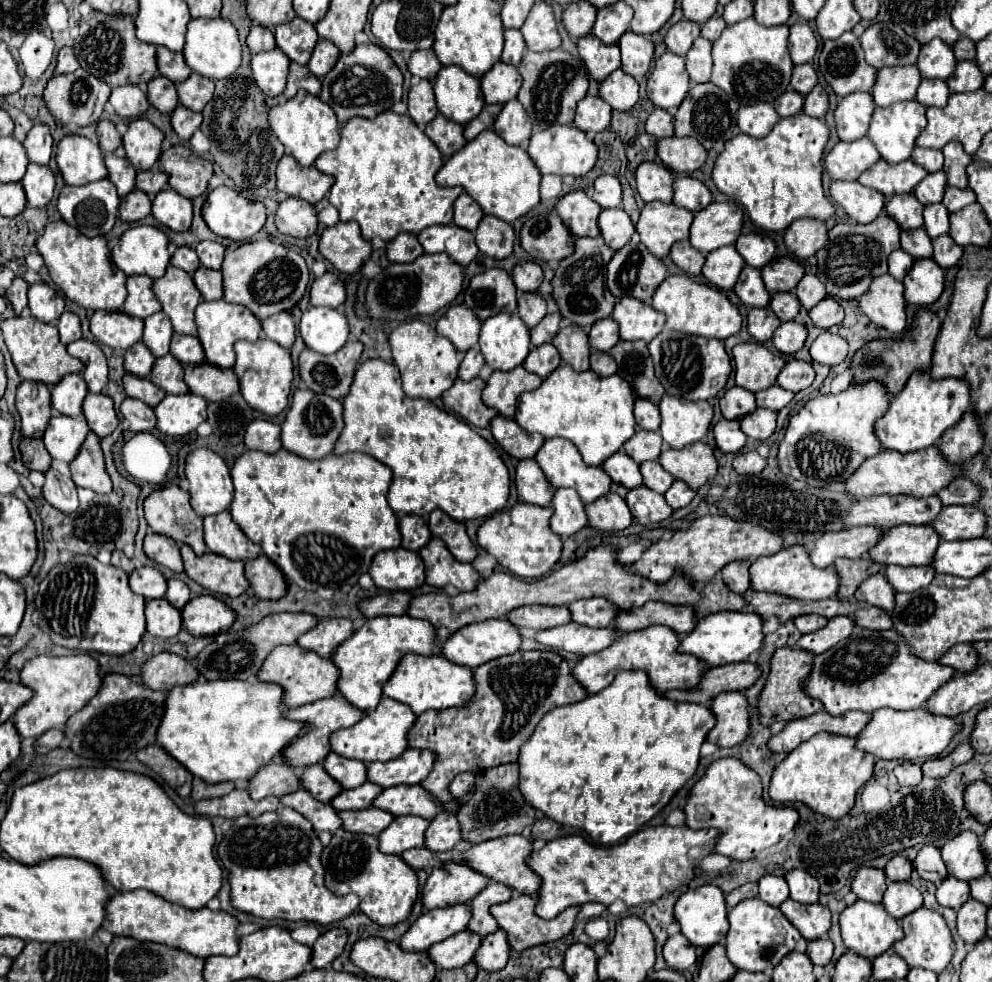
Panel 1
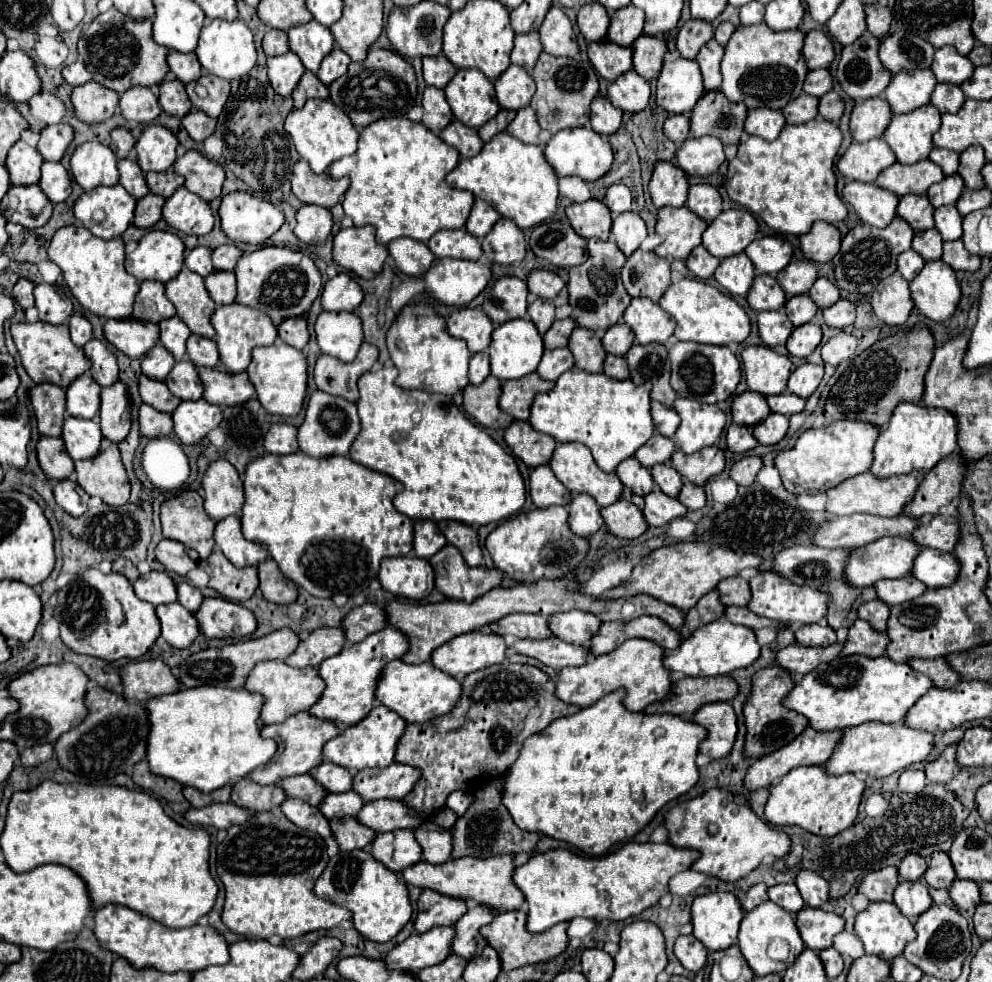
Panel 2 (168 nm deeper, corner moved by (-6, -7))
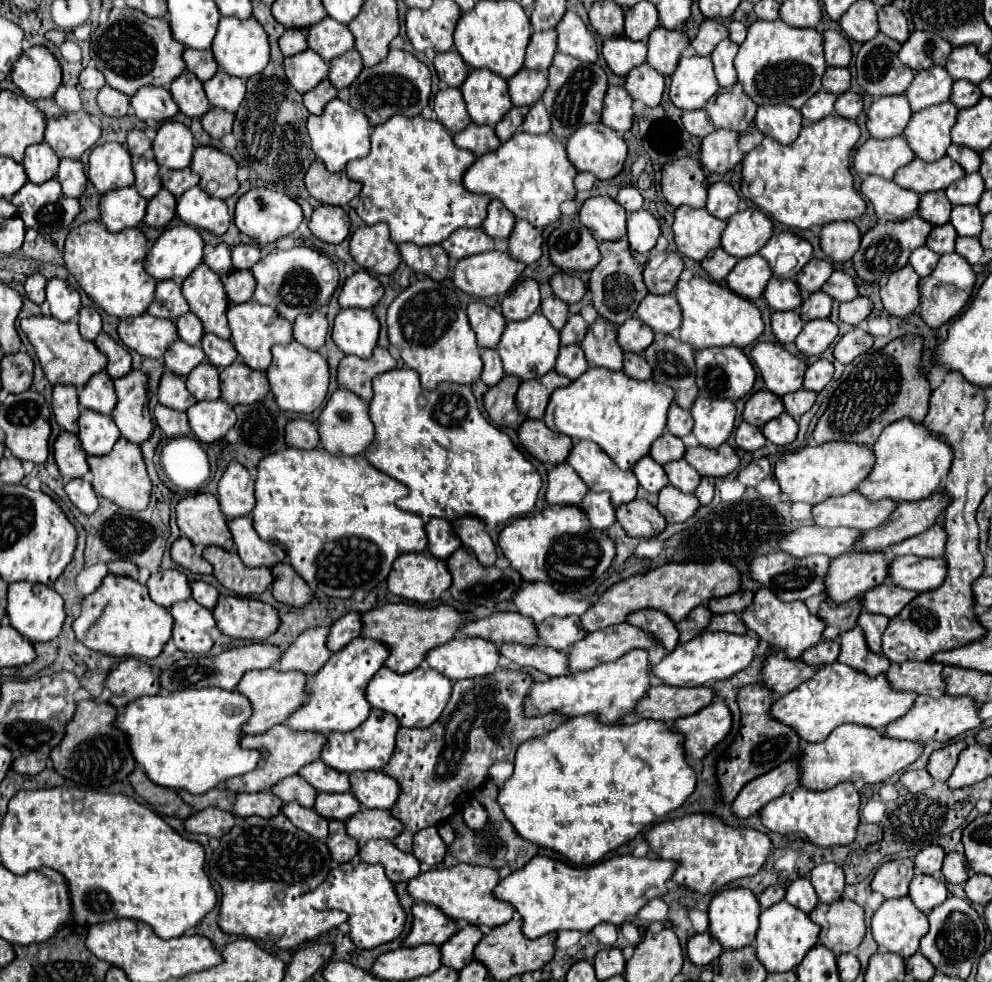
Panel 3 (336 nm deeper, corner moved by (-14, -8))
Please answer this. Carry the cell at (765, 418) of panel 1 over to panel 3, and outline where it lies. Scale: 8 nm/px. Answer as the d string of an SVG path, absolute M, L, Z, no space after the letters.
M787 413L779 415L777 419L771 419L771 421L763 427L763 435L765 435L771 443L775 443L775 445L787 445L787 443L795 441L797 431L799 431L797 421L795 421L791 415L787 415Z

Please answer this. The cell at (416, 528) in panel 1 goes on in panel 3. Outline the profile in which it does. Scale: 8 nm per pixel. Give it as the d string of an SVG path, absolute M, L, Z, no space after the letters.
M431 519L425 525L427 537L429 537L429 551L439 557L439 559L449 559L453 555L453 551L457 551L463 543L461 539L453 533L451 523L445 519Z

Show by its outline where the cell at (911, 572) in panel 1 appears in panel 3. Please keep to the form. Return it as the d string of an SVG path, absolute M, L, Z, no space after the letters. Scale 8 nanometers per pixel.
M881 583L863 595L861 605L867 613L879 613L893 619L915 595L913 591L899 591L899 587L891 587L891 583Z

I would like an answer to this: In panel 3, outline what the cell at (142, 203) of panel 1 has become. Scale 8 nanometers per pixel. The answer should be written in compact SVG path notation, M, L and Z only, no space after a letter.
M161 189L147 205L147 215L145 215L145 223L149 227L167 227L169 221L175 217L175 207L177 207L177 199L175 195L171 195L167 189Z

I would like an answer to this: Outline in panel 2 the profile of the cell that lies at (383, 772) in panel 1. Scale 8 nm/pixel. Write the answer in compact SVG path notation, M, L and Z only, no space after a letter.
M393 762L391 766L379 770L369 768L361 770L353 778L353 790L365 800L381 800L381 798L393 798L403 800L405 794L413 790L413 786L419 782L421 774L419 768Z

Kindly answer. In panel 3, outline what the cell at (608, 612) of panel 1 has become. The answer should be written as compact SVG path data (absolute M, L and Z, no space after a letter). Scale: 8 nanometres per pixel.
M549 617L541 623L535 625L537 627L537 637L543 645L557 649L557 651L565 651L567 647L571 647L571 643L579 641L583 635L587 635L583 631L583 627L573 625L573 617Z

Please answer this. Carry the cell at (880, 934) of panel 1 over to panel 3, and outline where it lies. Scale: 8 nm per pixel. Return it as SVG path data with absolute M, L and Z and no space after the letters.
M911 897L885 899L871 919L871 931L881 949L909 959L917 953L921 937L929 931L929 921Z

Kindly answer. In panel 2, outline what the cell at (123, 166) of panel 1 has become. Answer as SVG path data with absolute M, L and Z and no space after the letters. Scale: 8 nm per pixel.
M131 158L119 160L117 164L119 168L119 184L133 196L133 198L143 198L145 194L149 194L149 188L145 184L145 176L143 170L139 170L139 164Z

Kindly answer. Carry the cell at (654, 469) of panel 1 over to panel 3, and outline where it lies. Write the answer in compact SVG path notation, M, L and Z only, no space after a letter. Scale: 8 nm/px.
M685 459L667 463L665 465L665 473L667 473L671 485L681 489L683 493L693 493L697 489L699 481L701 481L701 475Z

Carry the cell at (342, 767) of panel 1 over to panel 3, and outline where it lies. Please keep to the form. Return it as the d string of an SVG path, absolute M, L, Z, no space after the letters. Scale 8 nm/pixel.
M315 761L303 767L299 775L317 791L327 793L345 793L349 791L349 775L339 775L337 771L329 771L329 767L323 761Z

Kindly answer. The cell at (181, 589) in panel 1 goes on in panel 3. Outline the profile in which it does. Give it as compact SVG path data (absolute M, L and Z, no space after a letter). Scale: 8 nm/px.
M195 581L195 583L191 583L191 589L193 589L193 599L199 605L203 605L207 609L213 609L217 605L219 591L211 583L207 583L207 581Z

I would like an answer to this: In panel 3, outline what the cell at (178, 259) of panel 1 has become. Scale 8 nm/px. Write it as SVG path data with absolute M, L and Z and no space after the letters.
M221 243L217 245L211 253L205 255L205 263L217 273L217 275L227 275L229 271L233 271L233 263L231 263L231 247Z

